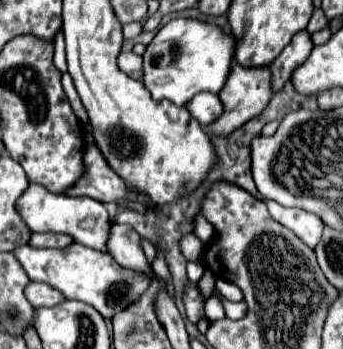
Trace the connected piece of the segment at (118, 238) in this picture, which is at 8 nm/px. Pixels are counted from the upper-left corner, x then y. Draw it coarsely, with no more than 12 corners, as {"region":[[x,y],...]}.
{"region":[[112,223],[106,241],[122,267],[150,271],[140,235],[130,225]]}

